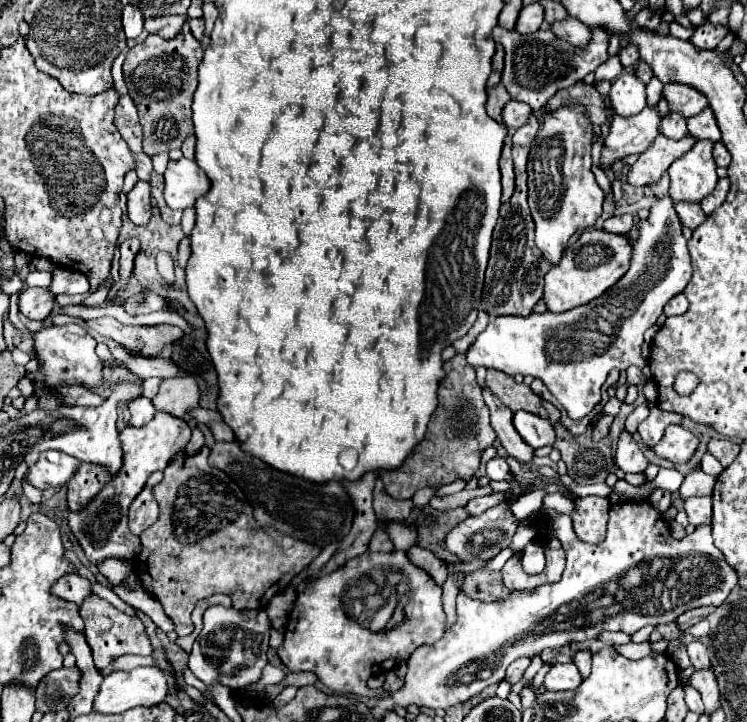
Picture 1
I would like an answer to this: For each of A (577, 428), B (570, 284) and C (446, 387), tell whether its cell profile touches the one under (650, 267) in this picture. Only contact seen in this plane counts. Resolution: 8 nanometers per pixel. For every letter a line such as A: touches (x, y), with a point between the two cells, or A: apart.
A: touches (573, 418)
B: touches (602, 293)
C: touches (467, 362)

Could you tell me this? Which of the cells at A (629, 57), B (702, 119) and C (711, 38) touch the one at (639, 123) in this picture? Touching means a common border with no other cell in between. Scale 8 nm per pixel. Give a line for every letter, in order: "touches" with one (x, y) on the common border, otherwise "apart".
A: apart
B: apart
C: apart

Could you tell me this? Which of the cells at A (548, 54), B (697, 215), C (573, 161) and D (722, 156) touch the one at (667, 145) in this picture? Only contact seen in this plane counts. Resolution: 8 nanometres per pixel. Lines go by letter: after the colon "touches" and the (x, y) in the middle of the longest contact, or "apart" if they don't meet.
A: apart
B: apart
C: apart
D: apart

